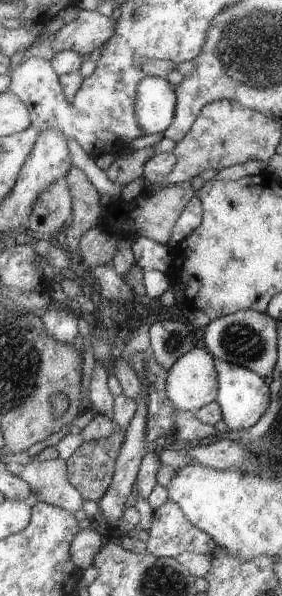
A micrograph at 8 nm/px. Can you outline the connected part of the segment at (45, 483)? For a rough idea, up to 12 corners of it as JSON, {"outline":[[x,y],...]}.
{"outline":[[61,457],[19,465],[39,501],[81,513]]}

